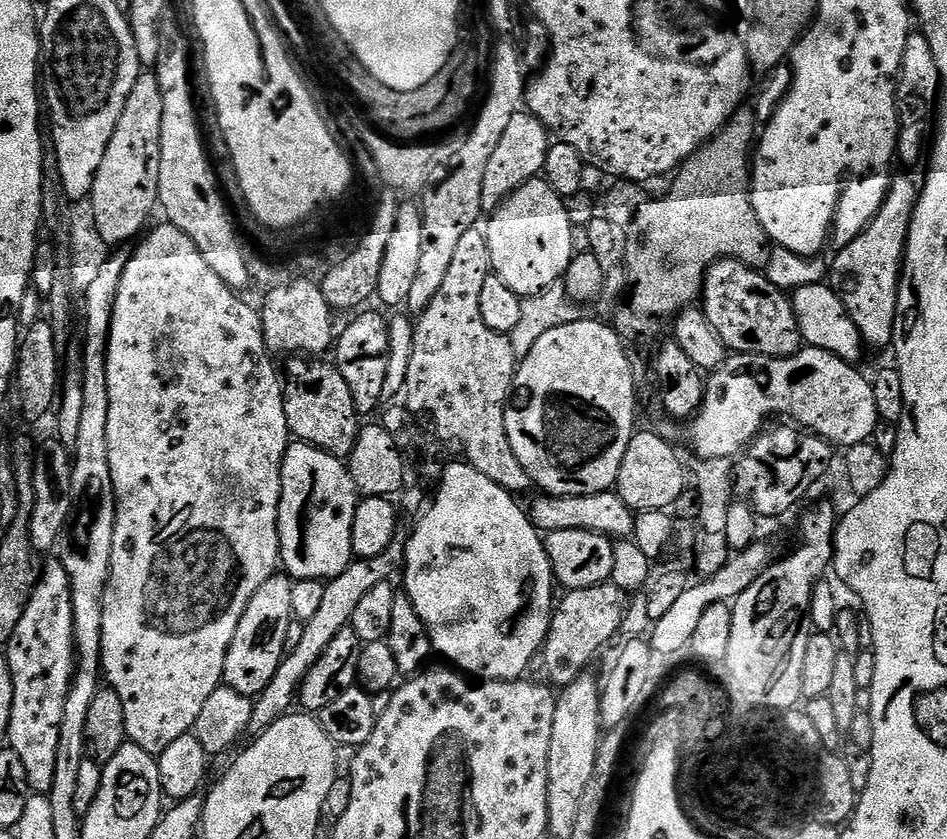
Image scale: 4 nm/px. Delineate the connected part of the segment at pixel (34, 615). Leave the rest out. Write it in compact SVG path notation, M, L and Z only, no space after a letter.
M58 558L43 561L26 614L15 628L6 649L14 702L10 706L7 747L22 758L26 782L36 794L46 794L54 786L54 761L58 759L58 734L62 730L62 710L76 670L74 602L70 578Z

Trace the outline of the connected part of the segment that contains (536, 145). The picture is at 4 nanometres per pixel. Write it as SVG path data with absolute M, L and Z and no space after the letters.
M527 110L514 114L514 118L510 118L506 130L502 133L490 162L486 162L486 175L482 178L481 209L488 214L495 212L522 185L537 179L543 173L549 147L550 133L538 117Z

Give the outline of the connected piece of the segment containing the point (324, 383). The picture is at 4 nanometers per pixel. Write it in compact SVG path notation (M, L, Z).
M292 358L288 364L288 376L283 377L284 405L286 406L286 422L289 433L297 441L313 444L316 448L328 452L331 456L347 458L352 455L356 439L362 427L362 417L356 411L354 398L350 394L350 386L346 386L346 378L337 370L335 363L324 361L324 358Z

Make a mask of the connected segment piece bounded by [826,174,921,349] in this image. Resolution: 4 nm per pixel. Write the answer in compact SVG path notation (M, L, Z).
M893 175L892 185L888 188L886 198L878 210L878 214L868 223L868 226L846 245L835 253L836 257L831 257L827 283L842 298L846 306L846 314L854 318L854 326L858 326L861 338L869 349L885 348L892 343L894 334L894 322L896 321L896 311L898 310L898 290L900 289L900 269L904 267L904 251L908 245L908 235L910 234L910 222L916 209L916 203L920 201L921 185L916 184L908 176Z

